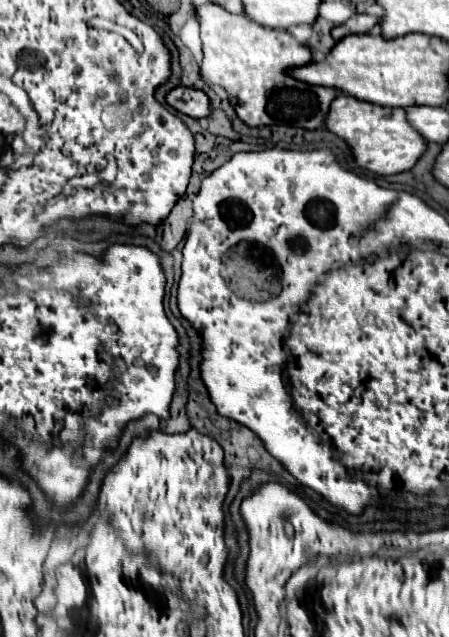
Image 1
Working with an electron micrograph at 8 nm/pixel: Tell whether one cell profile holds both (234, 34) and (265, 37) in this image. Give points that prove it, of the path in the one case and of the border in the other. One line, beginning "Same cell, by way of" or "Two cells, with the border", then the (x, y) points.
Same cell, by way of (261, 35)

